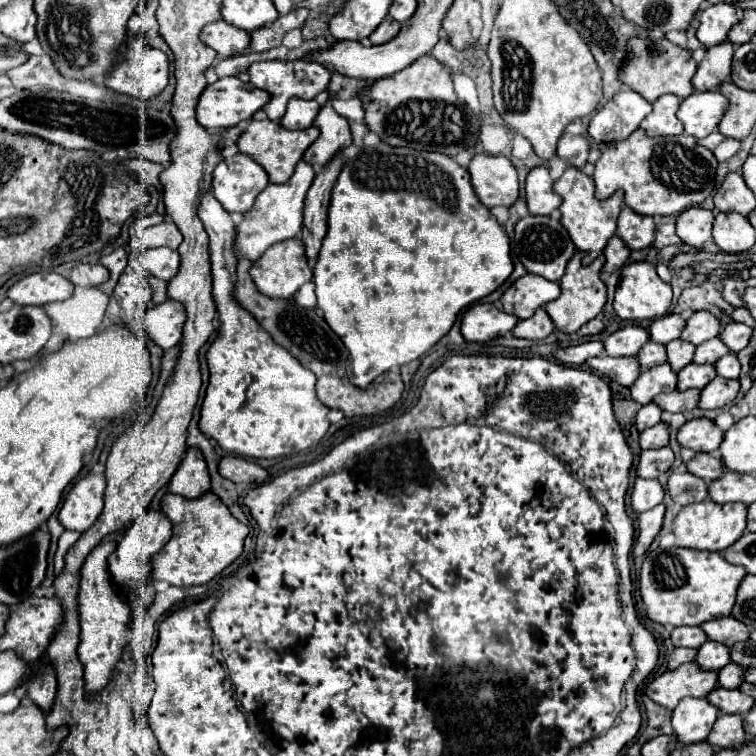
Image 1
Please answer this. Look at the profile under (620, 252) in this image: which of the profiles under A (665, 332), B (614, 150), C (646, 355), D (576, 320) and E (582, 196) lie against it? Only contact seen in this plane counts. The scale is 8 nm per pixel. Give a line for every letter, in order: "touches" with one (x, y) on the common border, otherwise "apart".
A: apart
B: apart
C: apart
D: touches (604, 262)
E: touches (607, 243)

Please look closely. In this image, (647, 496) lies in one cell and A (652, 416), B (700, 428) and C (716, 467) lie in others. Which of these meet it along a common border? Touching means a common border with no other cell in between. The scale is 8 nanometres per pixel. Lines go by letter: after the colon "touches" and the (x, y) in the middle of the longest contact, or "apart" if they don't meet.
A: apart
B: apart
C: apart

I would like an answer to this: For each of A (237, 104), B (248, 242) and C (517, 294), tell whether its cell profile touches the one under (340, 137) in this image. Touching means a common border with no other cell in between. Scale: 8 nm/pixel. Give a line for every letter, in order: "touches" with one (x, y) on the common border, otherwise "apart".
A: apart
B: touches (309, 163)
C: apart

